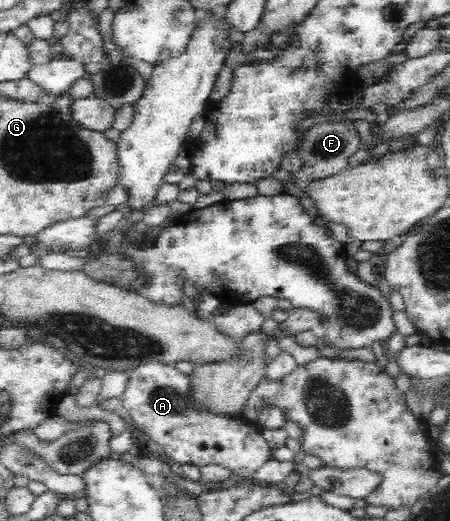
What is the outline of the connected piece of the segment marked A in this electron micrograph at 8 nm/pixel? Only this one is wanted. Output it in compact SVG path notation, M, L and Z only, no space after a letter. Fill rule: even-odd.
M154 358L139 361L126 372L127 380L124 391L120 395L121 404L139 432L148 439L156 441L165 450L164 453L170 462L196 465L198 468L204 465L218 465L232 475L252 477L262 465L273 458L273 450L262 438L261 428L258 426L252 426L252 423L245 425L235 417L210 416L209 413L200 416L194 408L190 407L187 400L189 376L180 373L173 364L165 364Z

